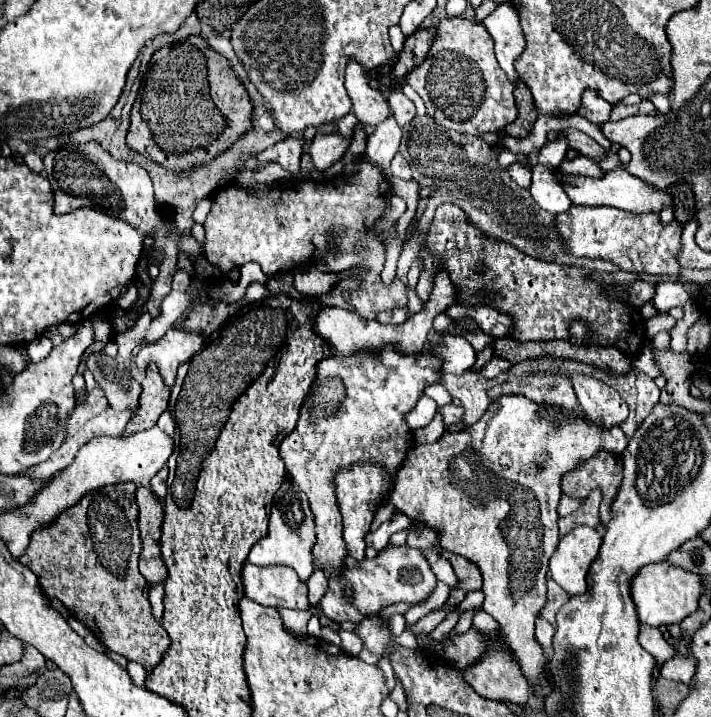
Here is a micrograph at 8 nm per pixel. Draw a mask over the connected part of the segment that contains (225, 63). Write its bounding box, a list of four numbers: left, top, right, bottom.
[173,47,253,171]

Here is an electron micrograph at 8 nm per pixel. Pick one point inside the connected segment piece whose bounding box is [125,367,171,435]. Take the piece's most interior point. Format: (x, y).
(153, 401)

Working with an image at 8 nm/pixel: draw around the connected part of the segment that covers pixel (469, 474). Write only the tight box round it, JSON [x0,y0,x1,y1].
[389,397,627,685]

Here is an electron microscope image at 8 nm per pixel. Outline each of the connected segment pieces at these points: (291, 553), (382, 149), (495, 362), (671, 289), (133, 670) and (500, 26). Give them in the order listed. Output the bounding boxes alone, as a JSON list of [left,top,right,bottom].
[[247,479,317,581],[365,115,401,177],[481,357,511,379],[653,283,691,313],[127,663,147,685],[487,3,525,85]]

